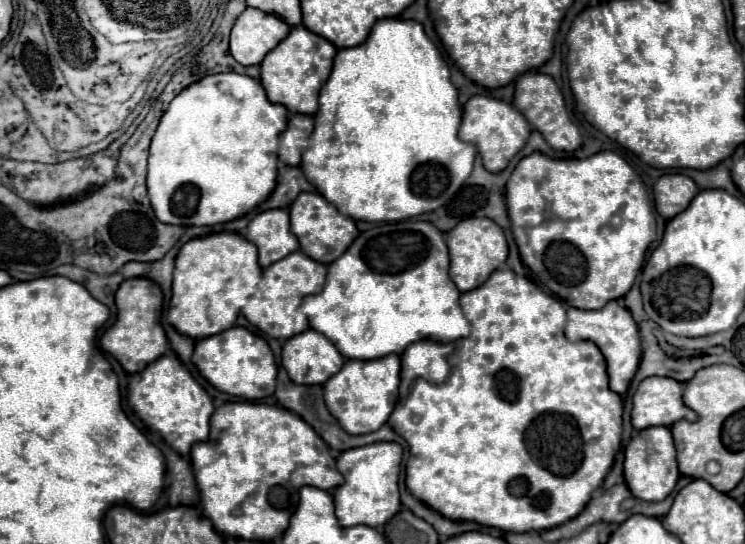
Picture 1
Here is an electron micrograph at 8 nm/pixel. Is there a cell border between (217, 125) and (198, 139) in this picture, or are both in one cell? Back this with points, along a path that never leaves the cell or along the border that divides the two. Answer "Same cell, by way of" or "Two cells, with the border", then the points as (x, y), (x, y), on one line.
Same cell, by way of (209, 135)

